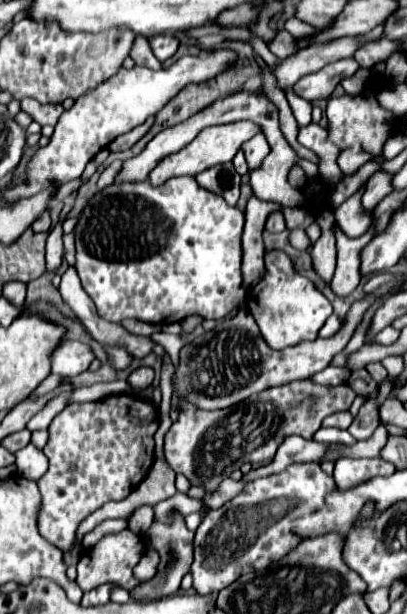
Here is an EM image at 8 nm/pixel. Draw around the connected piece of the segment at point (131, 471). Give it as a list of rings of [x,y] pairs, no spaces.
[[[120,393],[110,395],[92,403],[76,403],[62,409],[48,427],[48,443],[42,449],[50,461],[48,473],[38,481],[40,495],[46,503],[40,503],[38,515],[38,531],[46,541],[56,545],[60,551],[68,553],[76,547],[76,531],[78,525],[96,509],[100,509],[108,501],[120,501],[128,497],[148,475],[154,463],[154,433],[160,427],[160,411],[158,407],[136,395]]]

